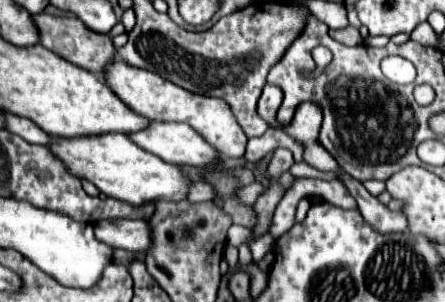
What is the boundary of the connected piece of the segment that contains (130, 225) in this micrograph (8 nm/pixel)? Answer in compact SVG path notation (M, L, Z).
M101 220L101 224L95 224L95 236L131 254L145 254L153 244L151 226L145 220Z

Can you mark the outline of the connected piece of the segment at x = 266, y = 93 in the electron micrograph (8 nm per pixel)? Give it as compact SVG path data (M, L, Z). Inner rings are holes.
M267 84L263 88L263 94L259 98L259 106L257 106L259 114L263 120L267 120L271 126L275 126L275 112L277 112L277 100L271 100L271 84Z

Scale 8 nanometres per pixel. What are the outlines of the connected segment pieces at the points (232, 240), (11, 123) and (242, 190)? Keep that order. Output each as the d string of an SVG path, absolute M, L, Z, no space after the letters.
M231 226L229 230L227 230L227 244L233 244L233 246L239 246L239 244L243 244L245 240L249 242L251 238L251 232L249 232L249 228L245 228L245 226Z
M9 114L7 116L7 130L25 138L31 144L43 144L43 146L51 146L55 142L53 136L49 136L47 132L41 132L41 128L37 128L37 124L33 124L31 120L25 120L21 116Z
M254 182L245 187L239 187L235 191L236 198L245 205L253 205L257 198L267 189L263 184Z

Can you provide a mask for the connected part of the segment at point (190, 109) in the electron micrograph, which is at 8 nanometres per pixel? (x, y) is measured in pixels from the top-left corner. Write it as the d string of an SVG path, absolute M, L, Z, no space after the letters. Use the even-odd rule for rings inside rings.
M119 58L113 64L109 64L109 68L105 72L105 80L107 80L109 88L133 112L137 112L137 114L141 114L153 122L155 120L157 122L187 122L211 146L215 146L227 158L241 158L245 154L245 144L249 138L245 136L245 132L241 132L241 126L237 124L237 118L233 116L233 112L231 112L229 104L225 104L225 100L193 94L189 90L183 90L183 88L171 84L169 80L163 80L161 76L157 76L153 72L131 68Z

